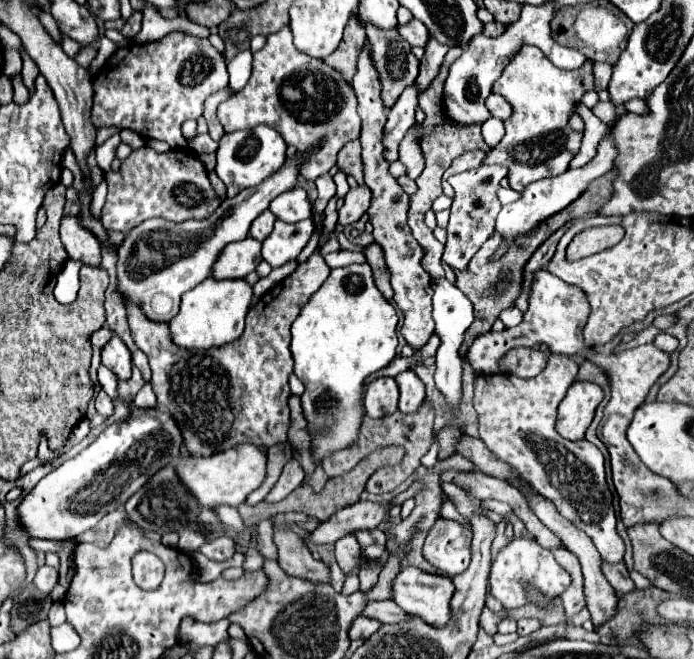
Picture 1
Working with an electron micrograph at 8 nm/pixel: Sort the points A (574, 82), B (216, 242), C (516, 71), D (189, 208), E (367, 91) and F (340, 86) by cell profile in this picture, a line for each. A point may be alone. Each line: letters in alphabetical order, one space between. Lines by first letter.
A C
B
D
E
F

